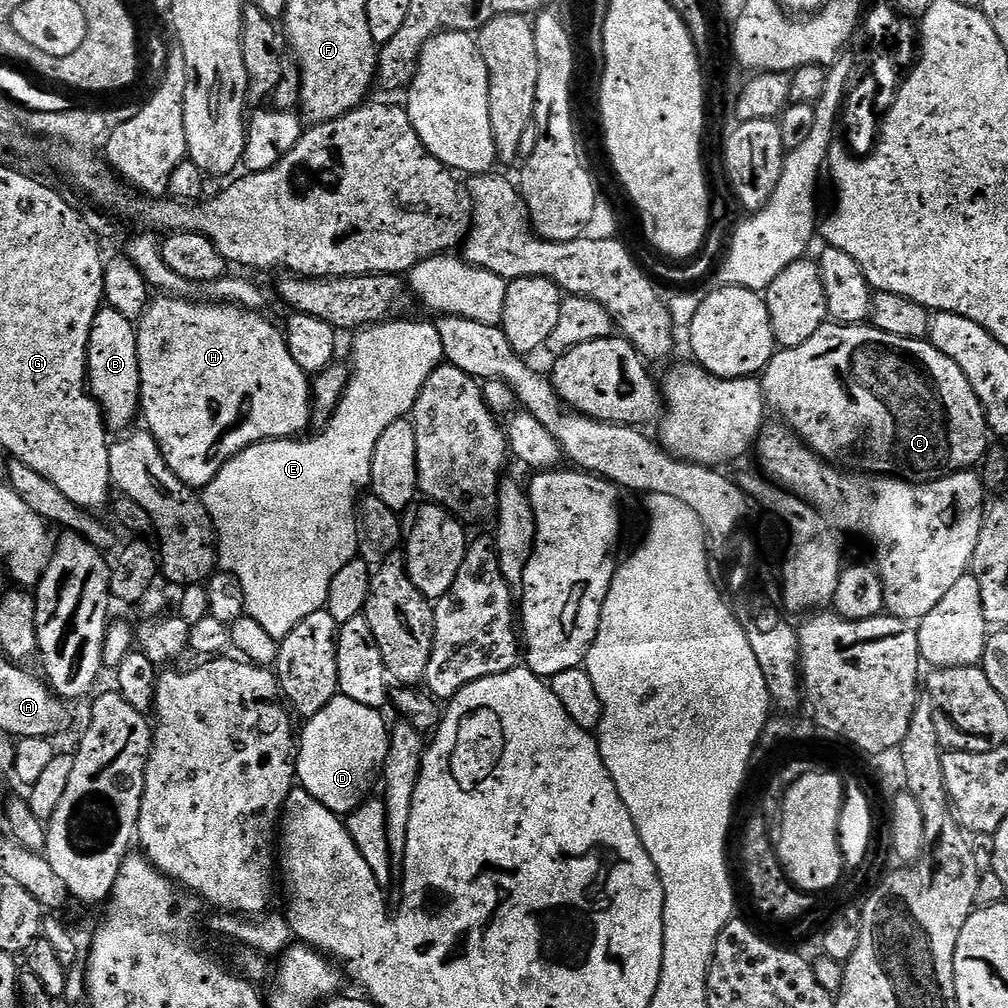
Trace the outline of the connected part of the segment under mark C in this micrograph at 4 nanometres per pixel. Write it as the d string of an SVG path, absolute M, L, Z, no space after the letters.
M825 322L821 328L814 334L814 338L806 338L806 342L802 342L802 346L794 346L793 348L780 348L772 357L772 361L766 365L762 373L762 383L764 385L764 402L769 409L772 408L777 412L779 419L783 423L787 424L821 460L825 462L832 462L832 459L837 456L842 463L845 464L845 469L855 470L860 474L875 474L880 478L895 478L898 480L906 480L909 482L927 482L929 480L938 480L941 476L951 476L953 472L962 472L965 470L972 470L977 467L983 461L989 447L990 441L990 429L988 426L988 418L984 414L984 408L980 405L980 400L974 394L974 390L970 386L970 382L966 378L966 374L962 374L962 370L957 366L950 358L946 358L946 354L942 354L933 346L927 339L911 340L909 337L899 337L896 334L886 333L881 329L873 326L869 326L867 323L862 324L834 324L831 322Z

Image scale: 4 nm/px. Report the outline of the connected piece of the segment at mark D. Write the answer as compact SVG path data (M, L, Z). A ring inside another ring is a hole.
M337 694L326 704L318 714L305 721L302 736L298 738L298 749L294 756L294 772L299 787L307 790L312 798L322 802L322 806L331 808L335 816L347 817L349 812L369 799L373 776L379 775L389 753L389 738L391 731L388 722L379 709L362 705L352 698Z

